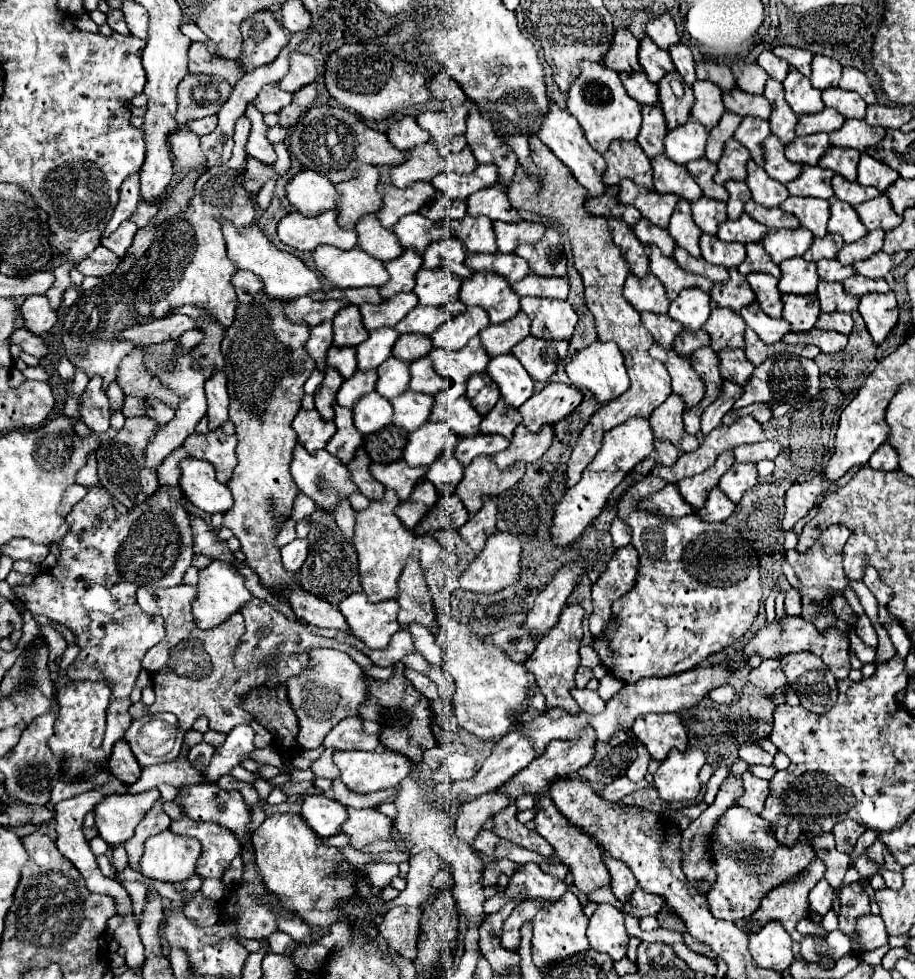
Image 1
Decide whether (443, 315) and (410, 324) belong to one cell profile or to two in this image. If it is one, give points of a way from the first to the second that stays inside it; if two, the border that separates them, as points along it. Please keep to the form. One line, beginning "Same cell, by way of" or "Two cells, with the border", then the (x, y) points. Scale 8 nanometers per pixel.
Same cell, by way of (426, 317)

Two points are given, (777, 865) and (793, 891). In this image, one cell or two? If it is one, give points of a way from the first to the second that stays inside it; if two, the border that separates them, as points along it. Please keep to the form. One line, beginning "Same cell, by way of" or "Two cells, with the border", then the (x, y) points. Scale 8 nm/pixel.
Two cells, with the border (748, 918), (757, 910), (761, 905), (761, 900), (771, 890), (787, 882), (795, 881), (801, 874), (805, 873), (805, 870), (810, 866), (815, 857)

